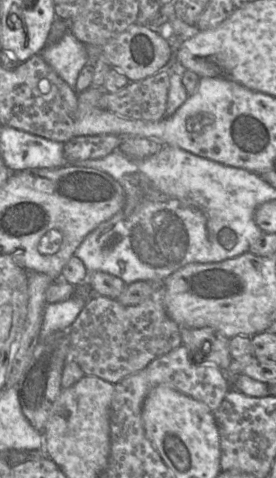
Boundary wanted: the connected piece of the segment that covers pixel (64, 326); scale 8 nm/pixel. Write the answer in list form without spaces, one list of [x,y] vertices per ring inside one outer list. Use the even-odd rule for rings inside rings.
[[[74,295],[68,300],[55,302],[55,304],[47,306],[45,320],[42,325],[43,334],[41,335],[41,339],[44,339],[55,331],[68,331],[86,302],[87,300],[84,297]]]

